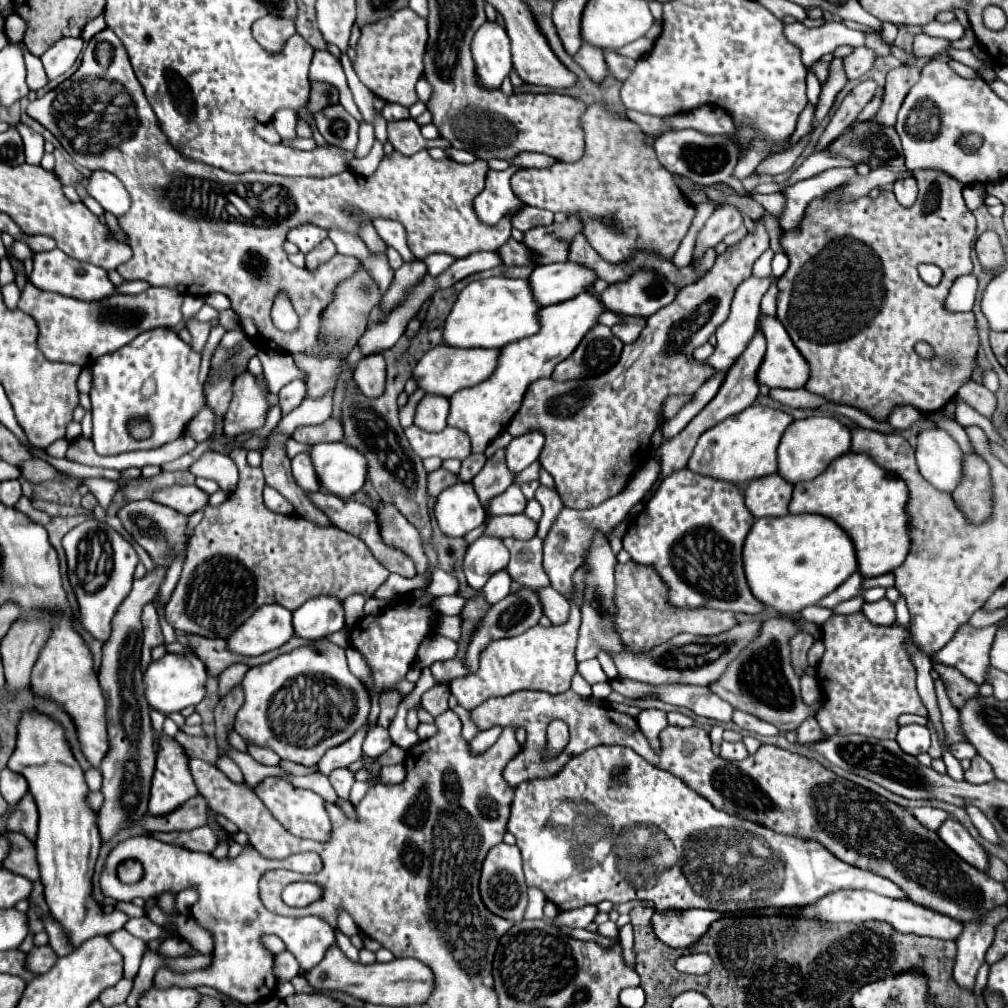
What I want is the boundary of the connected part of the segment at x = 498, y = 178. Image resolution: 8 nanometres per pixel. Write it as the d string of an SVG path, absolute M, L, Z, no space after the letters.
M511 165L504 171L488 173L486 187L474 201L474 209L484 223L498 223L508 213L508 209L522 205L510 189L510 177L521 168Z

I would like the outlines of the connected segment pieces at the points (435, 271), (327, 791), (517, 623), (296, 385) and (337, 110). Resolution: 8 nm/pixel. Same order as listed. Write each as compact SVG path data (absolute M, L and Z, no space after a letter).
M438 253L438 255L428 255L428 257L424 259L424 263L426 263L426 267L428 267L428 273L430 273L432 277L436 277L436 275L440 275L442 271L446 271L446 269L454 263L454 257L452 257L452 255Z
M314 771L306 776L281 775L281 778L299 788L311 789L330 803L337 802L337 795L329 781L329 778L318 771Z
M522 589L514 595L508 595L504 597L502 601L498 601L484 617L482 617L482 623L478 623L474 635L470 637L470 643L468 643L468 651L464 655L464 667L474 673L478 669L478 661L480 661L480 651L486 649L488 643L496 641L496 639L504 639L504 637L516 637L524 631L528 631L530 627L534 627L538 623L538 619L542 617L542 603L538 599L538 595L532 591L532 589Z
M290 381L288 385L284 385L280 389L280 407L282 407L282 415L290 413L292 409L296 409L302 399L306 397L306 383L302 381Z
M342 105L326 107L324 111L316 113L316 129L328 145L342 147L346 151L356 149L358 123Z

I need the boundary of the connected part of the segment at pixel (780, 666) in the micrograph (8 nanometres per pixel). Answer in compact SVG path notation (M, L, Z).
M790 617L768 619L762 627L760 637L754 639L736 661L730 663L722 679L710 685L710 689L718 697L728 701L732 707L756 715L772 723L780 731L798 729L808 717L816 717L816 711L820 711L824 703L824 697L820 697L814 705L806 705L800 697L800 679L796 677L790 665L790 645L788 645L788 641L800 631L809 633L815 640L821 638L820 627L816 623L800 619L800 625L796 625Z

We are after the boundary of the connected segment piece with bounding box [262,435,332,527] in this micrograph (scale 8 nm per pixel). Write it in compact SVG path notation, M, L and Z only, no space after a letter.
M268 435L268 447L262 453L262 471L266 477L266 485L280 491L296 507L296 513L302 515L304 519L310 519L320 527L332 525L330 519L318 507L314 507L314 503L310 503L308 493L294 483L290 459L286 457L282 447L286 439L288 437L284 435Z

